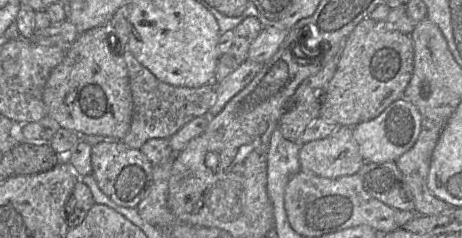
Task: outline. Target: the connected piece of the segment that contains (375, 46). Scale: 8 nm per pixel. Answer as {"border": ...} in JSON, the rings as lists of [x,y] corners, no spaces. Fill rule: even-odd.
{"border":[[[363,19],[350,33],[339,54],[319,117],[337,126],[349,127],[377,117],[392,102],[404,97],[413,66],[414,50],[409,34],[391,28],[385,20]]]}

